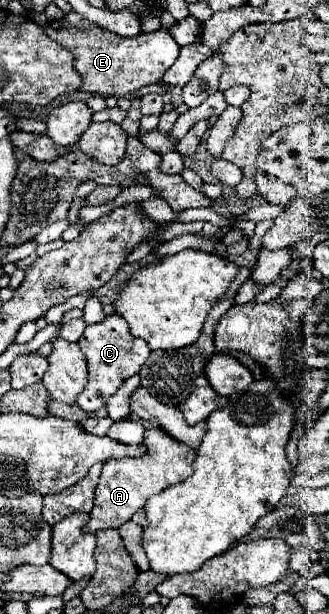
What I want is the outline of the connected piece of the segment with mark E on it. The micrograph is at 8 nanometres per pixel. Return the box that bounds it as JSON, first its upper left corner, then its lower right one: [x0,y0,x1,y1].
[49,18,179,96]

